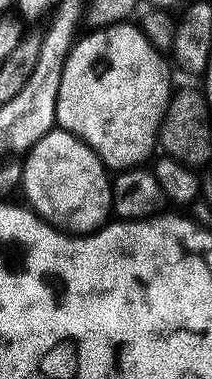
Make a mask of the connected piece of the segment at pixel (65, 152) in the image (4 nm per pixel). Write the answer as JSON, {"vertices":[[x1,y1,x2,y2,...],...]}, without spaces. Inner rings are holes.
{"vertices":[[52,129,45,133,26,152,21,166,21,188,23,187,23,195,27,198,24,199,26,206,46,223,73,235,89,235,112,218,112,176,95,150,73,133,62,129]]}

